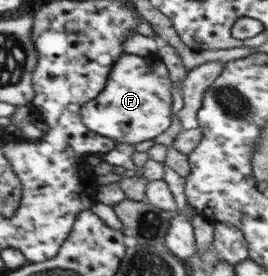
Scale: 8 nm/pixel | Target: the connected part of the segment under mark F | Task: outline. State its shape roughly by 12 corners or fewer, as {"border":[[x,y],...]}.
{"border":[[120,54],[80,106],[86,131],[135,145],[170,125],[156,54]]}

